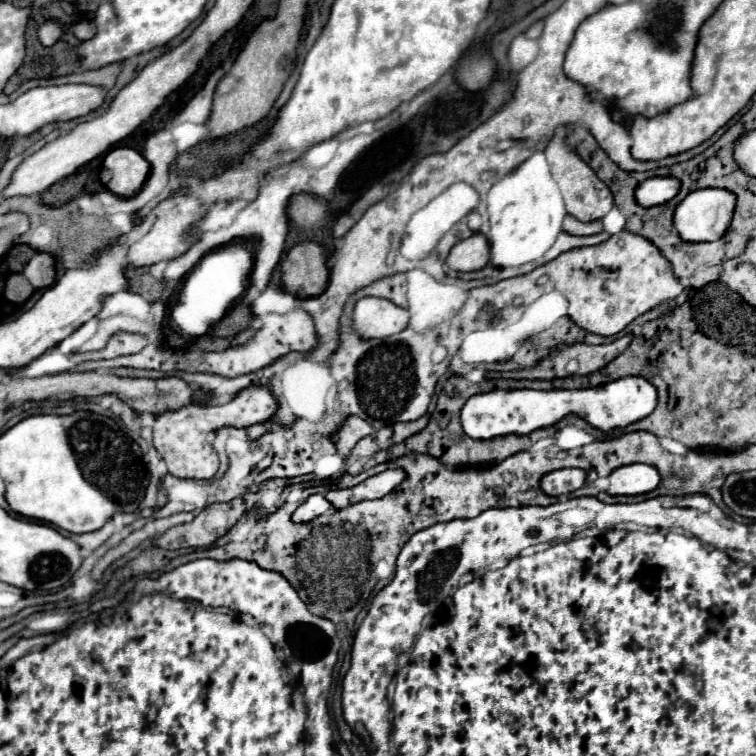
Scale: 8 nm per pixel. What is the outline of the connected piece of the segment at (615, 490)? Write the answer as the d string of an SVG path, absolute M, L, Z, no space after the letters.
M634 463L610 473L610 495L640 495L654 491L660 483L660 473L652 465Z

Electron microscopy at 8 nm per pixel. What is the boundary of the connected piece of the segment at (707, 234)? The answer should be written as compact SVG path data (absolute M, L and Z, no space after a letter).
M696 189L676 207L674 227L684 241L718 241L730 227L734 209L736 195L728 189Z

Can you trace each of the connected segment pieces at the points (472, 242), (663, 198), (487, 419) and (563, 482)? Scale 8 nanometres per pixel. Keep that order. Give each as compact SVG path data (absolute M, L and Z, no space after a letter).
M474 233L468 239L458 241L450 255L446 257L446 263L452 271L456 273L464 273L464 271L478 271L482 267L486 267L486 263L490 261L490 247L484 235Z
M650 177L636 189L636 199L644 207L654 207L670 201L680 191L680 179L676 177Z
M628 375L614 379L610 383L590 387L590 389L552 389L552 391L534 391L534 389L492 389L488 393L472 395L462 407L462 427L464 433L474 439L494 439L502 435L528 435L542 427L556 425L568 413L576 413L586 419L592 427L600 431L612 431L614 427L626 427L634 421L648 417L658 403L656 387L640 377Z
M572 467L572 469L558 469L558 471L552 471L552 473L542 477L544 493L554 495L554 497L568 495L568 493L580 489L584 483L586 483L586 471L576 469L576 467Z

